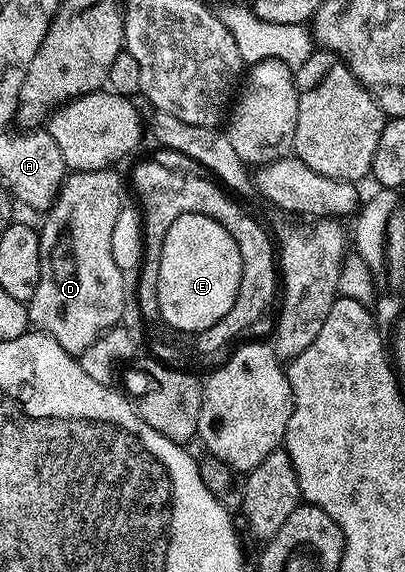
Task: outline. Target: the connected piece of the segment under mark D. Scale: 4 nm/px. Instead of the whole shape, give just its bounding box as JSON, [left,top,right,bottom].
[26,168,127,355]

